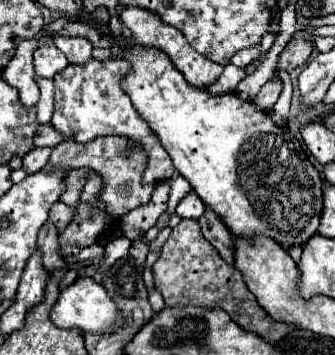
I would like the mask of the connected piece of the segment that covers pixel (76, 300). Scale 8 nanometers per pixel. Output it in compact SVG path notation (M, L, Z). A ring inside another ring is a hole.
M79 277L71 285L63 287L59 291L59 297L51 309L51 321L61 329L77 327L83 333L85 331L103 331L103 329L117 329L123 325L123 317L119 317L119 311L115 309L115 303L107 297L107 291L101 283L97 283L93 277Z

